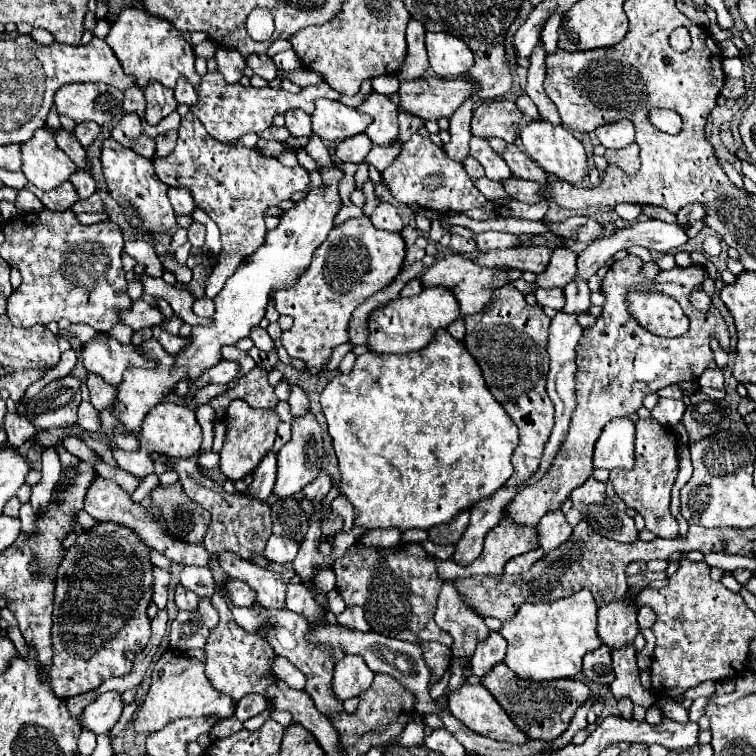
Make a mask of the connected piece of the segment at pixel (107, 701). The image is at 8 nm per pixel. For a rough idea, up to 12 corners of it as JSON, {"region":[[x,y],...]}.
{"region":[[105,692],[79,716],[79,726],[107,734],[123,712],[121,694]]}

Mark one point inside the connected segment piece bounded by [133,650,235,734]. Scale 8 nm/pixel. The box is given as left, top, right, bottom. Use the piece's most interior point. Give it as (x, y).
(179, 689)

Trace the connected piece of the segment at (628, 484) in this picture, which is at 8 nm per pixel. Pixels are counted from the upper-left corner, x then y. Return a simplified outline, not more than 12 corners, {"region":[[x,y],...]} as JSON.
{"region":[[635,422],[635,464],[609,480],[659,538],[677,538],[669,510],[677,438]]}

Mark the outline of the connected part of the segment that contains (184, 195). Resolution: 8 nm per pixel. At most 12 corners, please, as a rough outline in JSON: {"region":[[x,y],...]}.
{"region":[[169,188],[167,196],[177,216],[195,210],[185,188]]}

